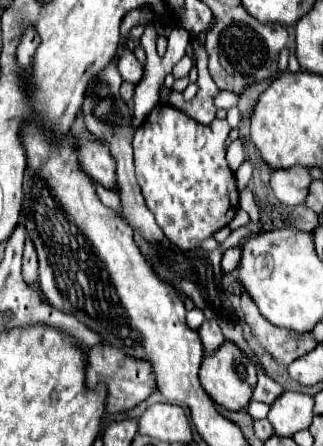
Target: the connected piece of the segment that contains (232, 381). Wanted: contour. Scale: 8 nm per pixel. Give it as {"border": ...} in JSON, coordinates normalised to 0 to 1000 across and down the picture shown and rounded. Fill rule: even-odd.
{"border":[[[697,762],[666,789],[653,789],[628,803],[622,865],[659,892],[659,901],[684,906],[690,915],[703,915],[703,919],[759,915],[777,897],[777,879],[783,879],[789,861],[796,861],[796,825],[789,825],[783,807],[746,780],[721,776],[721,767]]]}

